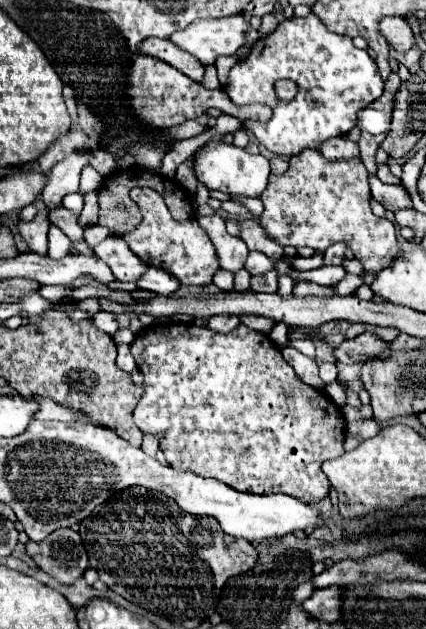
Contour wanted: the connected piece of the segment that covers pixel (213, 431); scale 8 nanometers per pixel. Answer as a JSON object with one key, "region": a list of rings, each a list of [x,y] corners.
{"region":[[[156,323],[156,325],[144,327],[136,335],[136,339],[130,343],[130,351],[136,359],[140,373],[144,375],[144,385],[146,385],[142,399],[134,409],[134,421],[142,433],[152,433],[152,435],[160,437],[160,449],[164,451],[166,461],[174,469],[192,471],[200,477],[222,481],[224,485],[228,485],[236,491],[244,491],[244,493],[258,493],[258,495],[262,495],[262,493],[286,493],[286,495],[300,499],[302,503],[316,503],[328,495],[330,481],[322,473],[320,465],[322,465],[322,461],[332,459],[332,457],[340,457],[344,453],[342,443],[344,443],[344,433],[346,433],[346,421],[342,417],[342,411],[332,403],[332,399],[326,395],[326,391],[304,385],[296,377],[294,369],[284,361],[280,349],[276,347],[276,343],[268,335],[252,331],[242,323],[240,323],[240,327],[232,329],[230,333],[216,333],[208,327],[198,327],[194,323]]]}

